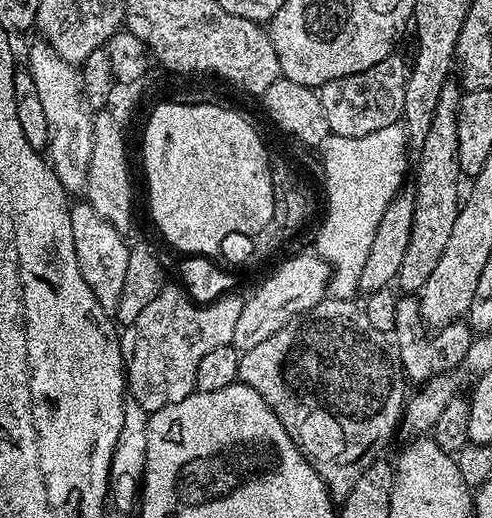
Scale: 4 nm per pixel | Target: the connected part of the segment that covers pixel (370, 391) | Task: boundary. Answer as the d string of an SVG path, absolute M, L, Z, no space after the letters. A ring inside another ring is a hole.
M325 297L321 303L314 305L297 319L291 319L282 329L278 329L278 333L274 333L274 337L266 337L266 341L254 345L254 349L243 352L240 357L239 382L250 385L260 394L262 401L266 401L266 405L270 405L270 409L278 417L278 421L282 421L286 433L290 433L290 437L302 453L302 457L318 473L318 477L322 477L322 481L328 487L328 494L336 501L343 501L352 492L358 477L364 471L366 460L369 458L367 455L371 453L372 447L378 446L395 429L396 423L398 427L406 402L406 394L404 395L406 376L403 367L400 365L399 358L394 354L394 347L389 336L383 331L374 329L374 325L370 325L370 317L366 317L363 306L352 299Z

